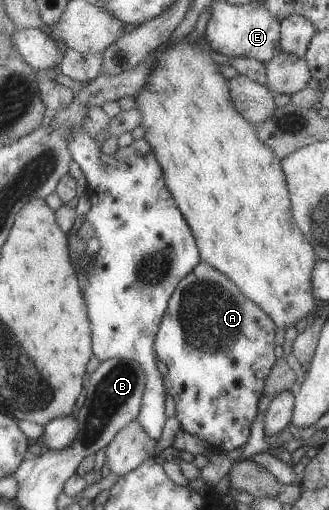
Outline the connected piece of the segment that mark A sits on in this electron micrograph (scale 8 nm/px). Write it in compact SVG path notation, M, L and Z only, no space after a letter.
M197 264L192 272L181 278L157 332L154 348L157 357L169 369L164 386L177 405L176 419L192 436L208 441L213 450L225 453L246 444L250 427L258 415L259 399L264 394L265 380L275 362L275 337L278 329L271 318L237 289L227 276L209 264Z

